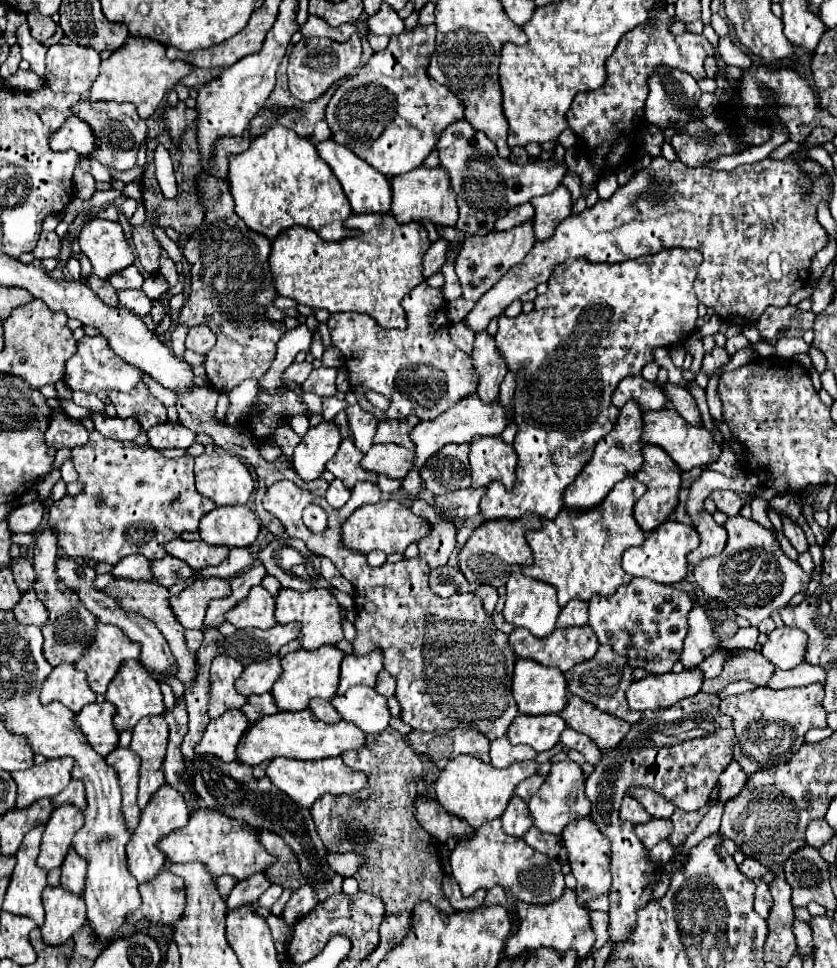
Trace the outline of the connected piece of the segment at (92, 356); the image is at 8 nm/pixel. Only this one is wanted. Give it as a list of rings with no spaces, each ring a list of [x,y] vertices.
[[[83,336],[79,340],[77,352],[67,360],[67,370],[65,370],[65,384],[71,390],[81,390],[81,392],[91,392],[91,394],[101,394],[107,390],[117,390],[117,392],[129,392],[137,382],[141,380],[141,372],[137,368],[131,368],[111,352],[107,338],[99,336]]]

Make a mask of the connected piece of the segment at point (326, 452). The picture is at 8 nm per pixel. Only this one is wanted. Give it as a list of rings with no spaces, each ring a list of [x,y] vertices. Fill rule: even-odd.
[[[321,422],[319,426],[311,428],[303,436],[303,442],[295,448],[291,462],[293,470],[299,474],[303,482],[321,478],[327,460],[335,456],[339,444],[341,444],[339,428],[333,422]]]

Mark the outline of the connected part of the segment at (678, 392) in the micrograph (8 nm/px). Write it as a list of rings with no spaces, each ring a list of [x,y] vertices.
[[[667,382],[667,384],[663,386],[663,390],[667,392],[667,398],[673,402],[675,410],[677,410],[689,424],[699,426],[699,428],[703,426],[701,412],[699,412],[699,408],[697,408],[697,404],[695,404],[695,398],[691,396],[689,390],[685,390],[685,388],[681,388],[681,386],[675,386],[675,384],[671,384],[671,382]]]

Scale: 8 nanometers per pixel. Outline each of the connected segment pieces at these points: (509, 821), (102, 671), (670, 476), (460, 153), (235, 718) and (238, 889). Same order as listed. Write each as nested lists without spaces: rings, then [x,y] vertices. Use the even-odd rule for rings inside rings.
[[[513,798],[503,816],[501,816],[501,822],[503,822],[503,832],[507,832],[509,836],[523,836],[527,832],[527,828],[531,828],[531,816],[527,812],[527,802],[523,802],[521,798]]]
[[[97,622],[93,642],[75,662],[75,668],[87,674],[87,682],[95,694],[105,694],[125,658],[139,658],[139,644],[127,640],[119,628]]]
[[[651,444],[643,446],[643,468],[635,474],[639,482],[647,486],[645,496],[635,504],[635,520],[641,526],[643,532],[653,532],[657,526],[661,526],[665,520],[669,520],[679,504],[679,488],[681,488],[681,472],[675,468],[675,462],[661,450]]]
[[[467,120],[449,124],[441,132],[435,150],[439,154],[439,166],[449,172],[451,188],[457,196],[457,228],[471,236],[485,236],[493,232],[497,218],[501,218],[511,208],[529,202],[535,196],[545,196],[547,192],[555,190],[567,172],[565,164],[557,164],[553,160],[537,160],[529,162],[527,166],[519,166],[511,160],[501,158],[497,154],[497,146],[483,132],[467,124]],[[473,158],[491,158],[491,162],[471,162]]]
[[[231,708],[207,724],[207,730],[205,730],[203,738],[197,742],[195,752],[213,754],[213,756],[221,758],[223,762],[233,762],[233,760],[237,760],[235,750],[237,750],[237,744],[239,744],[243,732],[247,730],[247,726],[249,724],[247,724],[247,718],[243,716],[243,712],[237,708]]]
[[[257,872],[255,876],[251,876],[251,878],[247,878],[247,880],[241,880],[239,884],[235,884],[233,892],[231,892],[229,898],[227,898],[229,910],[239,908],[239,906],[245,906],[245,904],[255,904],[255,902],[259,900],[259,896],[261,896],[267,888],[269,888],[269,884],[267,884],[263,872]]]

